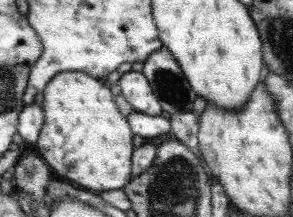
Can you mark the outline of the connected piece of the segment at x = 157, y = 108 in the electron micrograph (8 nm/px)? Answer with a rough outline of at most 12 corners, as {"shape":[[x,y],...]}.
{"shape":[[130,70],[117,84],[136,112],[162,114],[162,103],[143,72]]}

